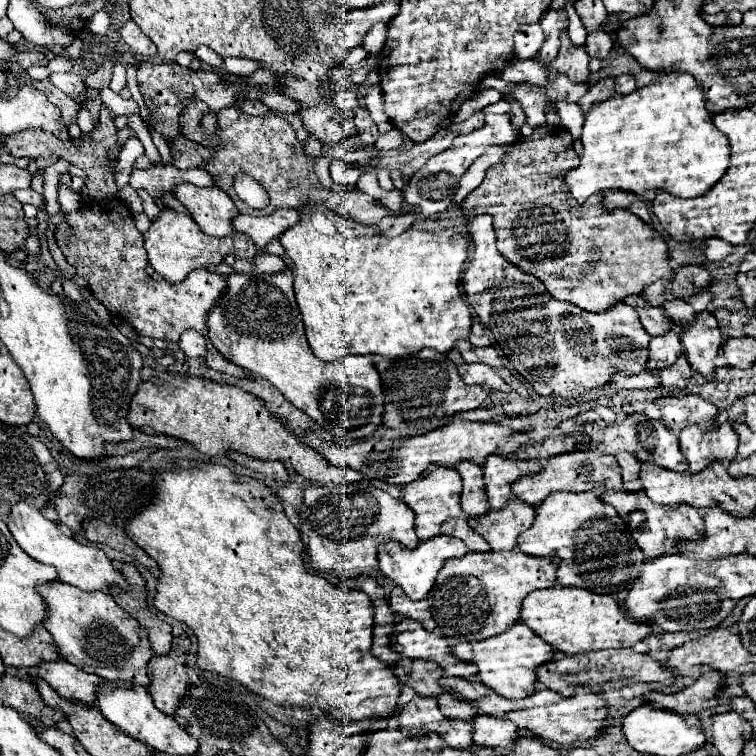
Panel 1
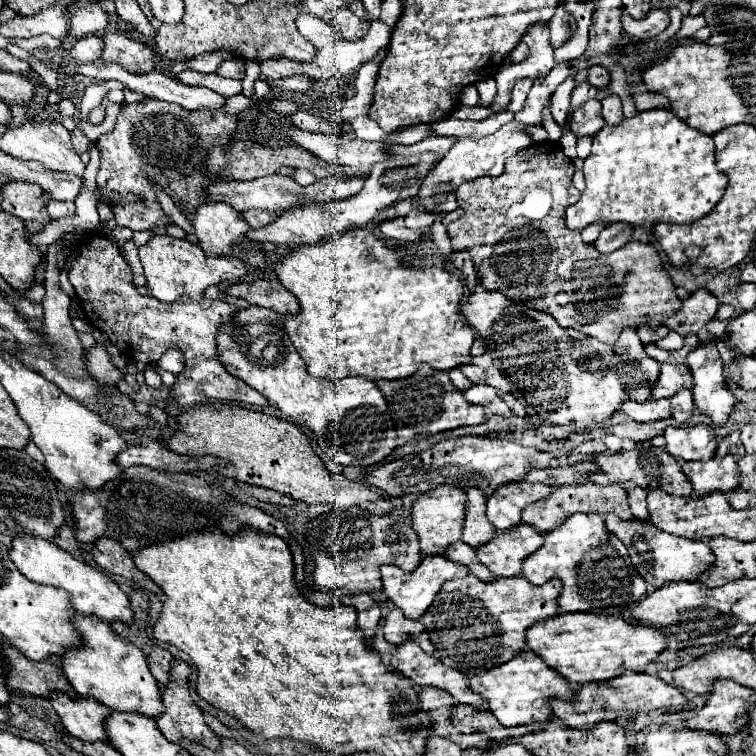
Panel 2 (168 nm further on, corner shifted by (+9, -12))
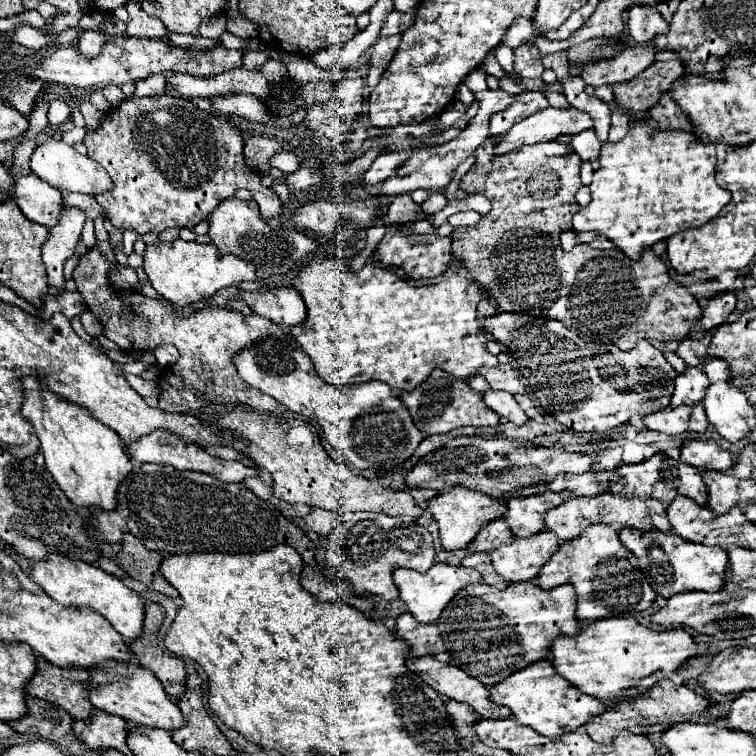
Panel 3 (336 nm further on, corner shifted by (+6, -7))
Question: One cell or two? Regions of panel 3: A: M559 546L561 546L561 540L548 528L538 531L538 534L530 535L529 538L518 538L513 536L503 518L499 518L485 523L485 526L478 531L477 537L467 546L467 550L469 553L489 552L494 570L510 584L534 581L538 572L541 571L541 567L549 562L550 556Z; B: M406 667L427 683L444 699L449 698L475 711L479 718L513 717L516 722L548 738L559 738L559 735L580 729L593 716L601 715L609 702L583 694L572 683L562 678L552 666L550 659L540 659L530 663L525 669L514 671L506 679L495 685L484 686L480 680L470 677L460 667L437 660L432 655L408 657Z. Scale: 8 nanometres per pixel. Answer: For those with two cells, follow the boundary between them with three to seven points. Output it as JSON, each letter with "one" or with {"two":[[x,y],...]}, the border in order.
{"A":{"two":[[513,536],[510,542],[498,545],[488,551]]},"B":{"two":[[488,687],[488,697],[495,703],[505,706],[511,715]]}}

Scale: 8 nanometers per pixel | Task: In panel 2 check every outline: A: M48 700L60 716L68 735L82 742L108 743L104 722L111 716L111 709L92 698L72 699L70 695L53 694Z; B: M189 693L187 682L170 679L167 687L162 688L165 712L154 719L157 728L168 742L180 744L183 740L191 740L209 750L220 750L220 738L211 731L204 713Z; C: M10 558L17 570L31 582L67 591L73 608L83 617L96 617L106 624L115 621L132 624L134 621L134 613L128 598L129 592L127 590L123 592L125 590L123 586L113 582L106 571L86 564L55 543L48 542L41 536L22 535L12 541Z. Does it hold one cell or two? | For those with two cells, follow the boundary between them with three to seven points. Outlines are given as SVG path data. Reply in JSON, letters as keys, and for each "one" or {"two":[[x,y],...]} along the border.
{"A":"one","B":"one","C":"one"}

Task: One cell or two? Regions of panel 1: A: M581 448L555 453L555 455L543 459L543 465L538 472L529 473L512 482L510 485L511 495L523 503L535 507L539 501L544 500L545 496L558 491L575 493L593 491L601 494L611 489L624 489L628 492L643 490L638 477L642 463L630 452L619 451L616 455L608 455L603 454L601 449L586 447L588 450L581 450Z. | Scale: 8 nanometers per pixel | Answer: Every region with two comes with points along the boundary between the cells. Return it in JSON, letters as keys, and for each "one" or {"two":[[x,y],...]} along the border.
{"A":{"two":[[615,455],[620,472],[623,488]]}}

